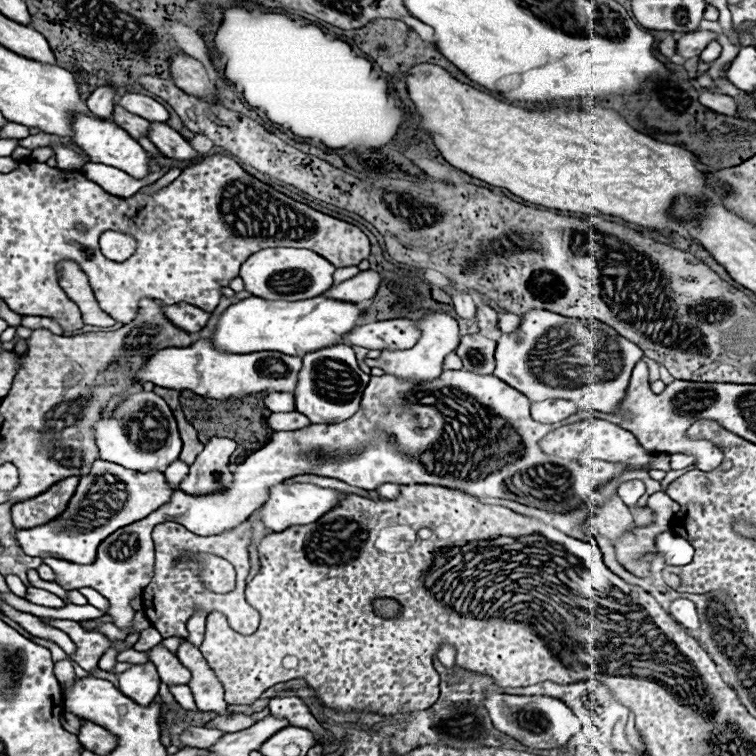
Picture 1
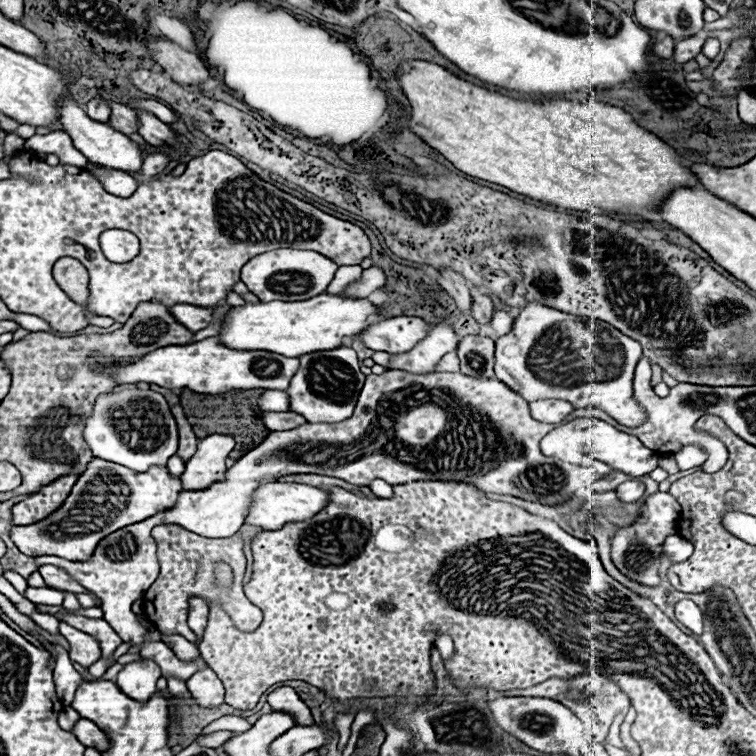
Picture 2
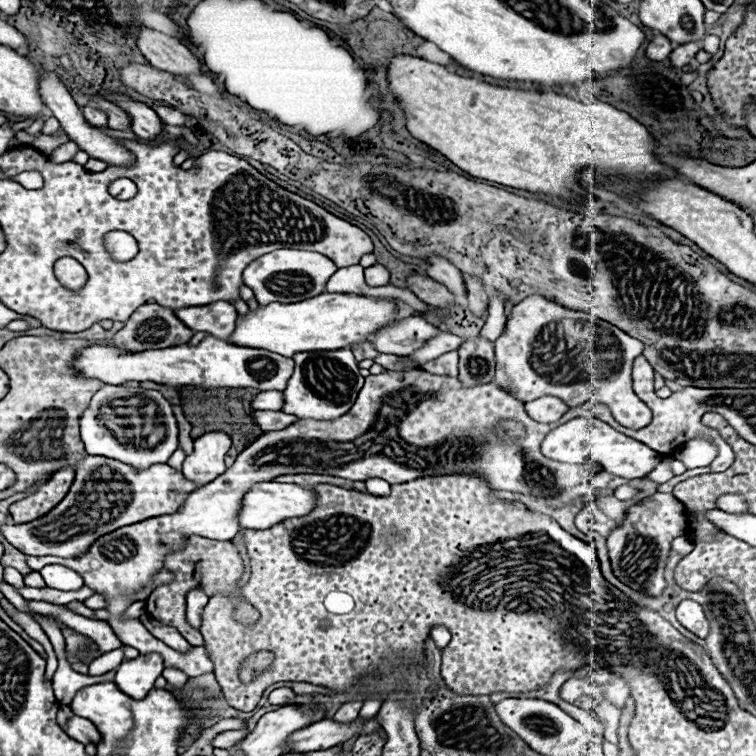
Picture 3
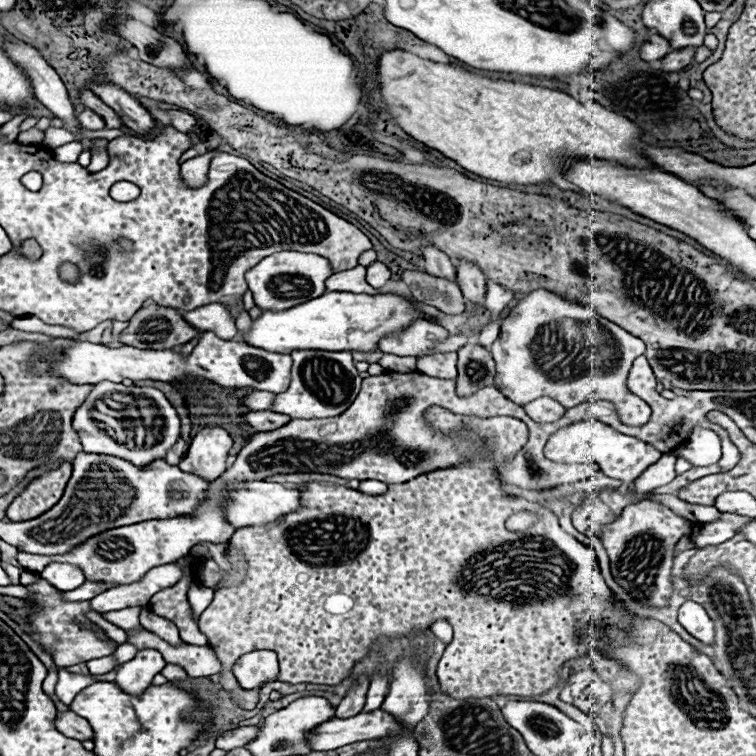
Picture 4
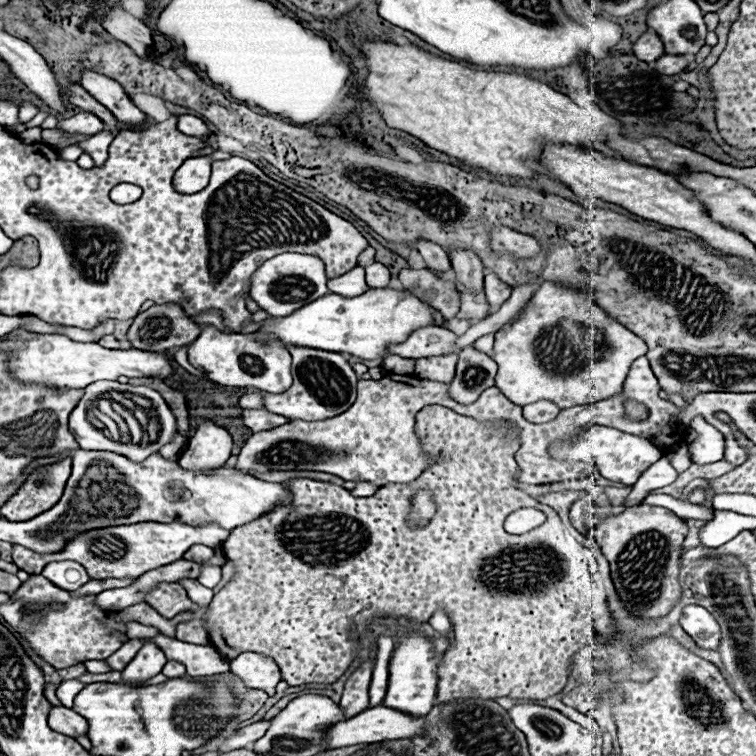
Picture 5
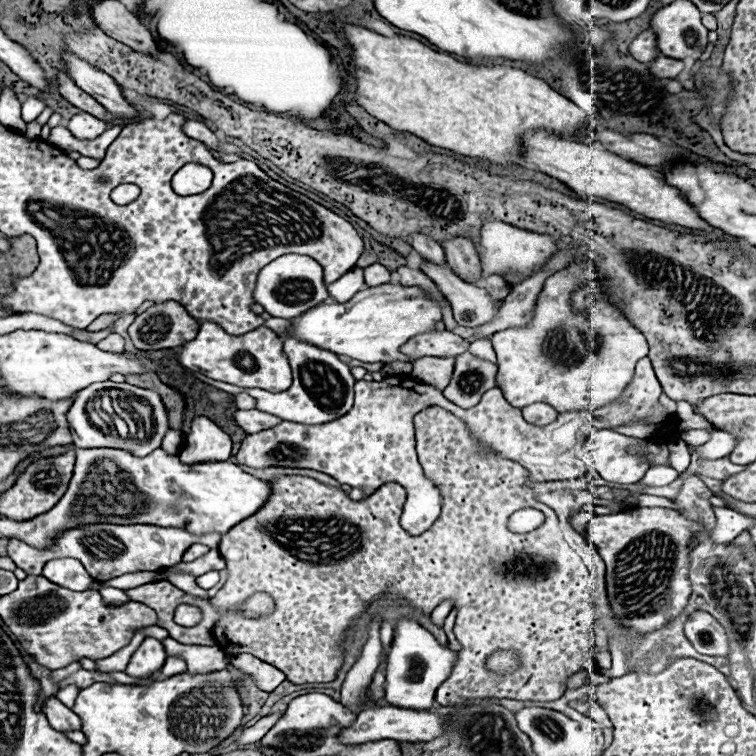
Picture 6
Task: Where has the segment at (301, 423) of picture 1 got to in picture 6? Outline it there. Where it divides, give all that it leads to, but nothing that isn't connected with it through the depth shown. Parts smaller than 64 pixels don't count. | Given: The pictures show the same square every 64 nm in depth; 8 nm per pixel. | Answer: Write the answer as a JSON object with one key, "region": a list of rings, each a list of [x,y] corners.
{"region":[[[238,410],[234,414],[234,420],[238,422],[238,426],[248,432],[248,434],[256,434],[262,432],[266,428],[272,428],[276,424],[280,424],[282,420],[278,416],[270,416],[266,412],[258,412],[258,410]]]}

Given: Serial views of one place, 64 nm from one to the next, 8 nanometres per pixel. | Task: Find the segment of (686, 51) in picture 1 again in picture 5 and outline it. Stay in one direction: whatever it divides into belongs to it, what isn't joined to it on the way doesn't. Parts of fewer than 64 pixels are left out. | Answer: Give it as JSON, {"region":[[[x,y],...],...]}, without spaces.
{"region":[[[664,54],[656,62],[656,70],[666,74],[666,76],[680,74],[680,72],[684,72],[686,66],[688,66],[688,58],[686,56],[674,56],[674,54]]]}

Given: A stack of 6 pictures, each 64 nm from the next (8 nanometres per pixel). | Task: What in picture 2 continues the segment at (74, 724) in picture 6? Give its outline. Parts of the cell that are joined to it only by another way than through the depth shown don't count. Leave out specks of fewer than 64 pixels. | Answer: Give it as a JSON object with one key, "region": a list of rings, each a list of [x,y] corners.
{"region":[[[80,718],[80,720],[76,722],[72,734],[74,734],[84,746],[92,746],[92,748],[96,748],[98,752],[104,752],[104,750],[110,748],[108,736],[106,736],[94,722],[90,722],[90,720],[86,720],[86,718]]]}

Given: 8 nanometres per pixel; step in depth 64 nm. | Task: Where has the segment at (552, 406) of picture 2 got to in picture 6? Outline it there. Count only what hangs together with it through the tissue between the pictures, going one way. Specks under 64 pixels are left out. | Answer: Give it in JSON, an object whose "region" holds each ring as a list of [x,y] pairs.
{"region":[[[536,402],[536,404],[524,406],[524,408],[522,408],[522,414],[524,414],[524,420],[526,420],[526,422],[538,424],[538,426],[550,424],[550,422],[558,416],[558,412],[556,412],[550,404],[546,404],[546,402]]]}

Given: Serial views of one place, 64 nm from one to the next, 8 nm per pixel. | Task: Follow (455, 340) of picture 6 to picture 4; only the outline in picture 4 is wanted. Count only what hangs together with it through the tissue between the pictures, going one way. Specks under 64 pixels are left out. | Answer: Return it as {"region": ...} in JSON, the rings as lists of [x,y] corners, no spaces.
{"region":[[[414,320],[408,328],[398,332],[396,336],[386,336],[378,342],[378,348],[384,354],[396,354],[396,356],[420,356],[422,352],[428,352],[434,348],[434,342],[446,338],[446,330],[430,320]]]}

